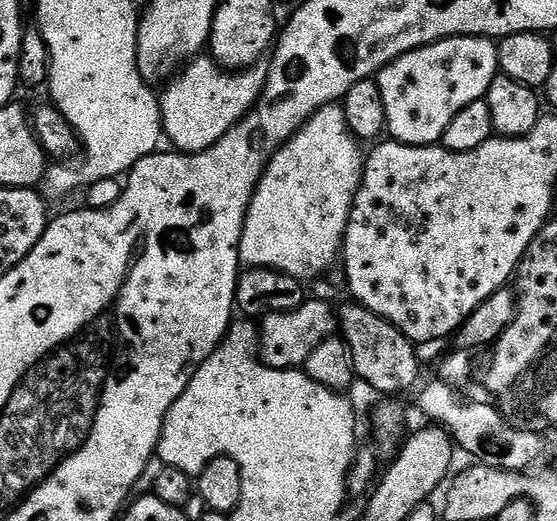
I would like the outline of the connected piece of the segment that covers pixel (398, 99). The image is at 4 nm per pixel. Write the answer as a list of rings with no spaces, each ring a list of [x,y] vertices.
[[[444,37],[442,41],[412,49],[395,58],[375,78],[386,108],[385,129],[388,136],[404,145],[438,144],[444,138],[451,119],[455,119],[463,107],[482,100],[498,76],[497,45],[487,37]]]

